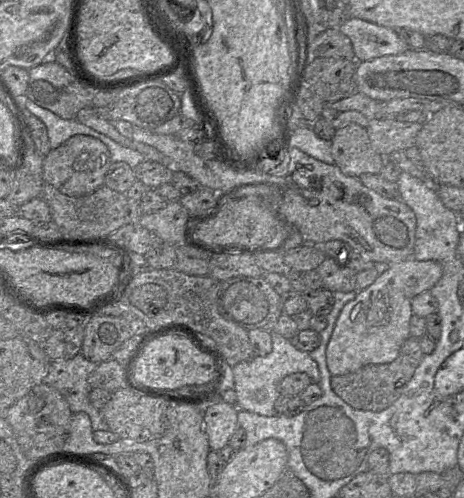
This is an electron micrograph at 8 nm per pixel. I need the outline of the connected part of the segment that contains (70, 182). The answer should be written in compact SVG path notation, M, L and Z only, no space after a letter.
M77 134L44 156L42 180L65 195L80 197L91 194L104 185L105 175L112 163L110 151L101 140Z

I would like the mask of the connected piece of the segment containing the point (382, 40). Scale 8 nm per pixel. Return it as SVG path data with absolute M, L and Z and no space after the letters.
M347 17L337 28L351 40L357 62L397 55L410 49L397 30L366 20Z

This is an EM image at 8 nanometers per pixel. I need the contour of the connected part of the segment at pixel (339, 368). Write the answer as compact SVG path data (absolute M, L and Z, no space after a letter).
M414 258L390 265L367 288L358 290L356 297L346 303L336 321L333 333L326 349L326 363L332 376L356 372L367 365L388 364L394 361L403 343L410 337L410 318L412 317L412 299L430 291L440 280L442 267L435 261L419 261Z

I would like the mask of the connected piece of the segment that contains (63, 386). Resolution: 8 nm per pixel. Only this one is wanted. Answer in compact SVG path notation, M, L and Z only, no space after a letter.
M81 353L71 359L55 359L50 361L49 373L43 381L61 393L72 413L84 412L88 415L93 432L109 430L102 412L89 399L92 389L89 376L97 366L97 363L88 361Z

